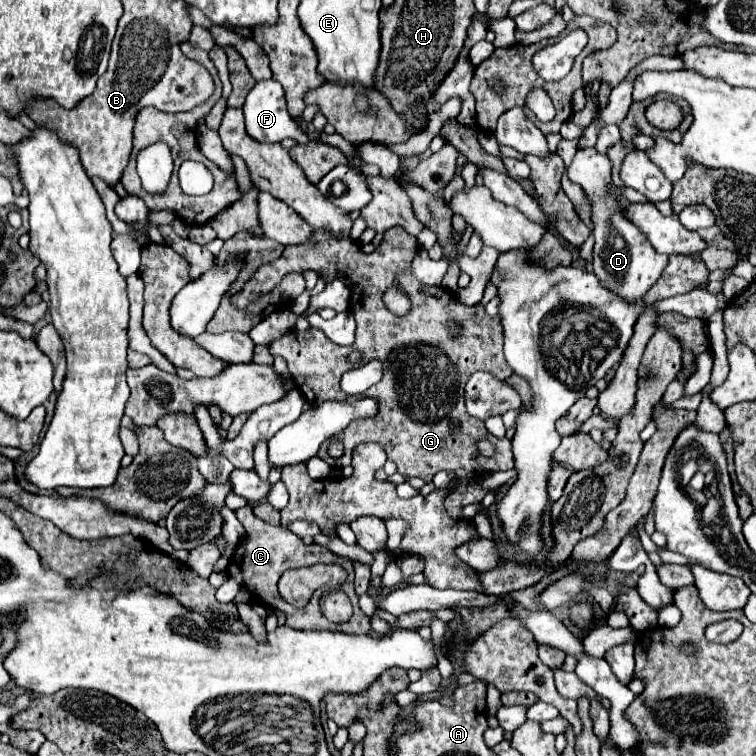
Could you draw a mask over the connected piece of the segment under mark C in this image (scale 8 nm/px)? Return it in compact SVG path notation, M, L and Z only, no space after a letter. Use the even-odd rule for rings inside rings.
M250 505L238 509L238 511L236 511L236 517L238 517L238 521L244 525L244 529L246 529L246 537L240 541L240 545L238 545L238 549L236 549L234 557L232 557L232 561L230 561L230 565L228 565L228 575L230 575L232 579L236 579L244 589L248 589L254 597L258 597L258 603L262 603L262 605L270 605L272 609L278 609L278 611L284 611L284 613L286 613L286 625L290 625L290 627L294 627L294 629L332 629L334 623L330 623L330 621L334 621L336 617L350 617L350 607L352 607L352 603L354 603L354 607L356 607L356 599L358 599L358 597L354 595L354 583L352 583L354 567L352 567L352 561L350 561L348 557L340 557L340 555L332 553L330 549L326 549L326 547L322 547L322 545L318 545L318 543L310 543L310 545L302 543L300 537L294 535L292 531L288 531L286 527L280 527L280 525L274 527L274 525L270 525L270 523L258 519L258 517L252 513L252 507L250 507ZM316 563L336 563L336 565L342 565L342 567L346 569L346 573L348 573L348 581L346 581L346 583L348 583L348 591L346 591L346 593L348 593L350 599L348 599L346 593L342 593L342 591L330 591L330 593L326 593L326 595L322 597L322 601L320 601L320 605L322 605L322 613L324 613L330 621L320 613L318 603L310 603L308 607L296 609L296 607L292 607L290 603L286 603L286 601L280 597L280 593L278 593L278 579L280 579L280 575L282 575L284 571L288 571L288 569L296 569L296 567L316 565Z

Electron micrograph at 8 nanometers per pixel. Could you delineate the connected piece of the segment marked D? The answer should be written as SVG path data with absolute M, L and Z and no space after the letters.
M594 147L580 149L574 155L574 161L568 169L570 181L578 183L590 205L592 205L592 225L594 225L594 275L600 283L624 297L626 301L642 301L642 295L658 281L662 269L666 267L668 257L654 253L654 247L646 239L646 235L624 215L624 205L614 195L612 185L612 161L608 155L598 153Z

